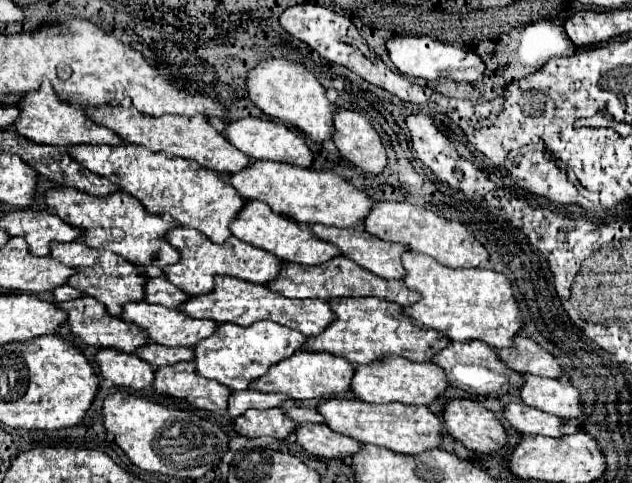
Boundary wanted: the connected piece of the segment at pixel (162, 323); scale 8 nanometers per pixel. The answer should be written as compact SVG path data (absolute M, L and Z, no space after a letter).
M145 301L125 303L119 317L123 321L135 323L139 329L143 329L153 343L167 345L167 347L193 347L203 337L211 335L215 331L215 327L217 327L217 323L211 321L211 319L193 319L193 317L189 317L189 315L177 311L177 309L167 309L167 307L161 307L161 305L151 305L151 303L145 303Z

